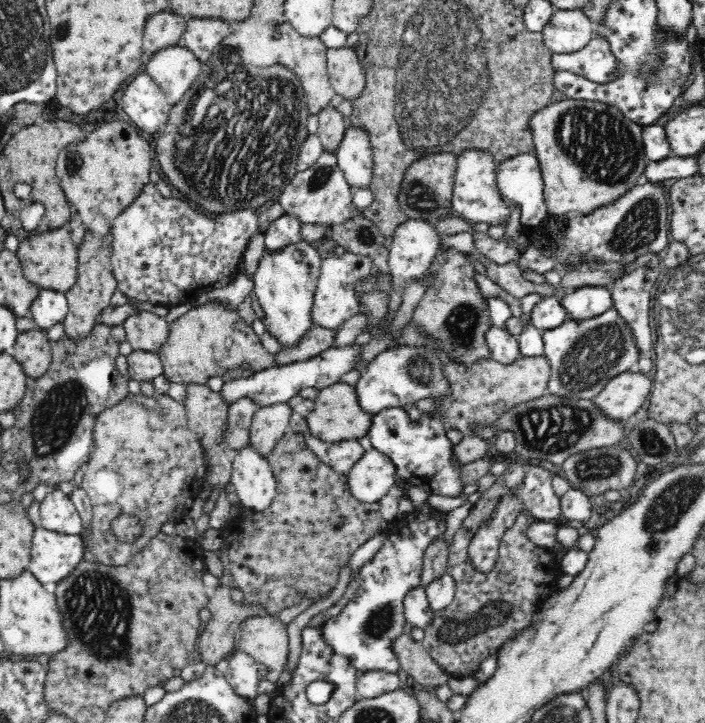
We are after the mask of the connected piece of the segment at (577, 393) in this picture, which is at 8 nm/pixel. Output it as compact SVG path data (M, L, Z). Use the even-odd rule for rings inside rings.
M610 308L596 318L568 320L542 331L543 357L549 364L550 376L545 394L593 400L609 378L629 370L640 356L627 324Z

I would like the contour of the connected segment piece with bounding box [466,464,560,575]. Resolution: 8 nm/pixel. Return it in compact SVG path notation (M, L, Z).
M525 464L524 477L522 482L516 484L514 488L510 488L496 504L496 508L491 515L476 529L474 536L471 536L466 547L466 554L470 559L470 565L474 571L488 575L494 571L496 567L497 548L506 530L516 522L516 518L523 514L524 516L533 516L536 521L560 522L560 498L556 496L552 486L552 479L556 476L550 470L546 470L542 466L534 466L534 464Z

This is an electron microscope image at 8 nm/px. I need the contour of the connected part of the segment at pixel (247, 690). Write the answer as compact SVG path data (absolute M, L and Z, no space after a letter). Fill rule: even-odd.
M236 650L233 651L228 660L222 664L222 671L226 680L238 695L253 700L257 695L256 685L258 684L259 670L252 655Z

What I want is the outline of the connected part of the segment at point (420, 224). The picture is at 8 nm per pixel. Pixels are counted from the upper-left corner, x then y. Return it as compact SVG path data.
M409 219L396 228L392 236L392 243L388 248L389 273L394 279L394 282L392 282L392 296L390 296L390 317L394 317L400 306L404 282L409 284L412 279L417 279L421 274L424 274L434 255L438 253L440 246L440 234L426 220Z

